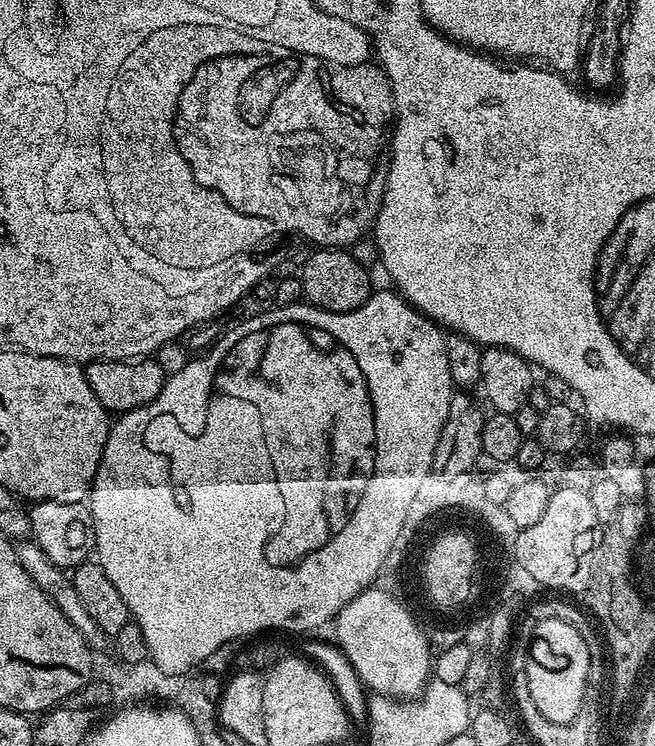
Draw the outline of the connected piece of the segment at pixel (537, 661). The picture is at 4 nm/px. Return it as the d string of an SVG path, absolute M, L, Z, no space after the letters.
M558 617L540 618L533 630L532 645L528 648L528 661L522 664L530 686L534 706L550 722L568 724L582 707L588 677L594 672L594 652L588 649L581 629Z

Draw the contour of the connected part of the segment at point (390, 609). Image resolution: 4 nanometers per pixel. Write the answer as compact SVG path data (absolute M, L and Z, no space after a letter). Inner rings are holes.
M367 588L334 617L335 624L335 643L352 663L365 689L393 698L415 698L423 692L434 672L427 665L424 640L416 629L408 627L404 609L390 599L388 591ZM408 660L413 668L408 668Z

